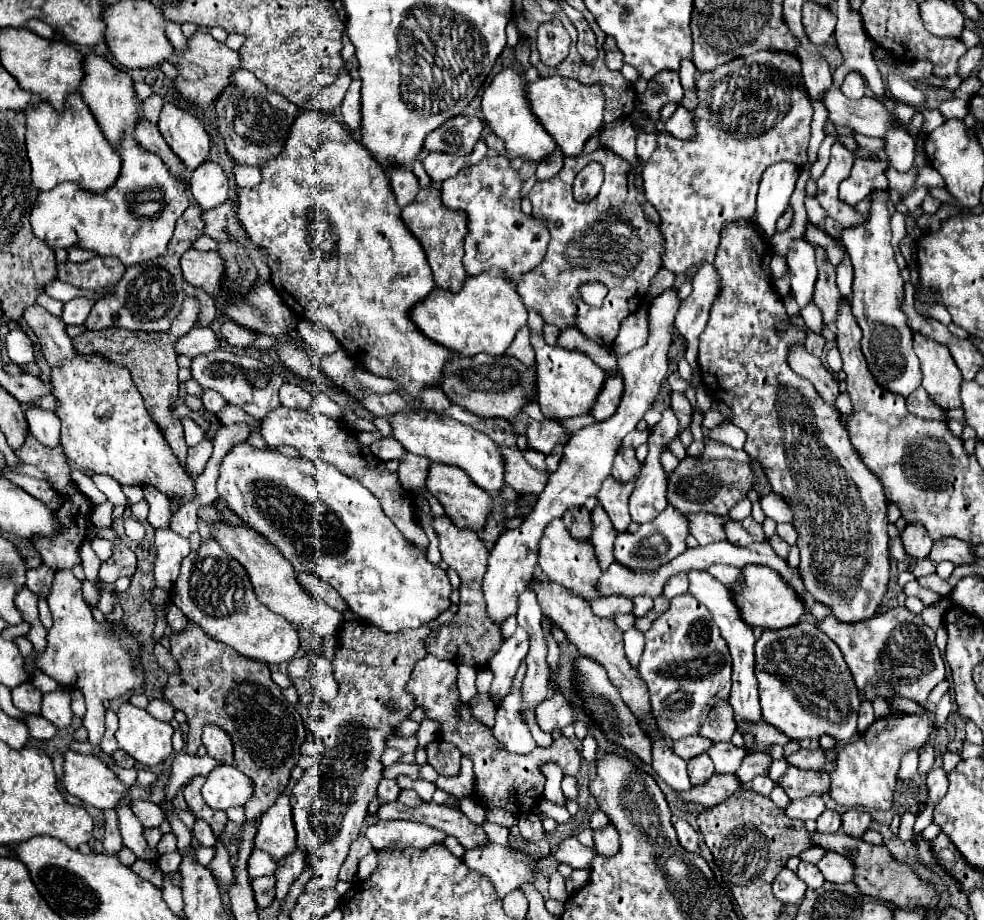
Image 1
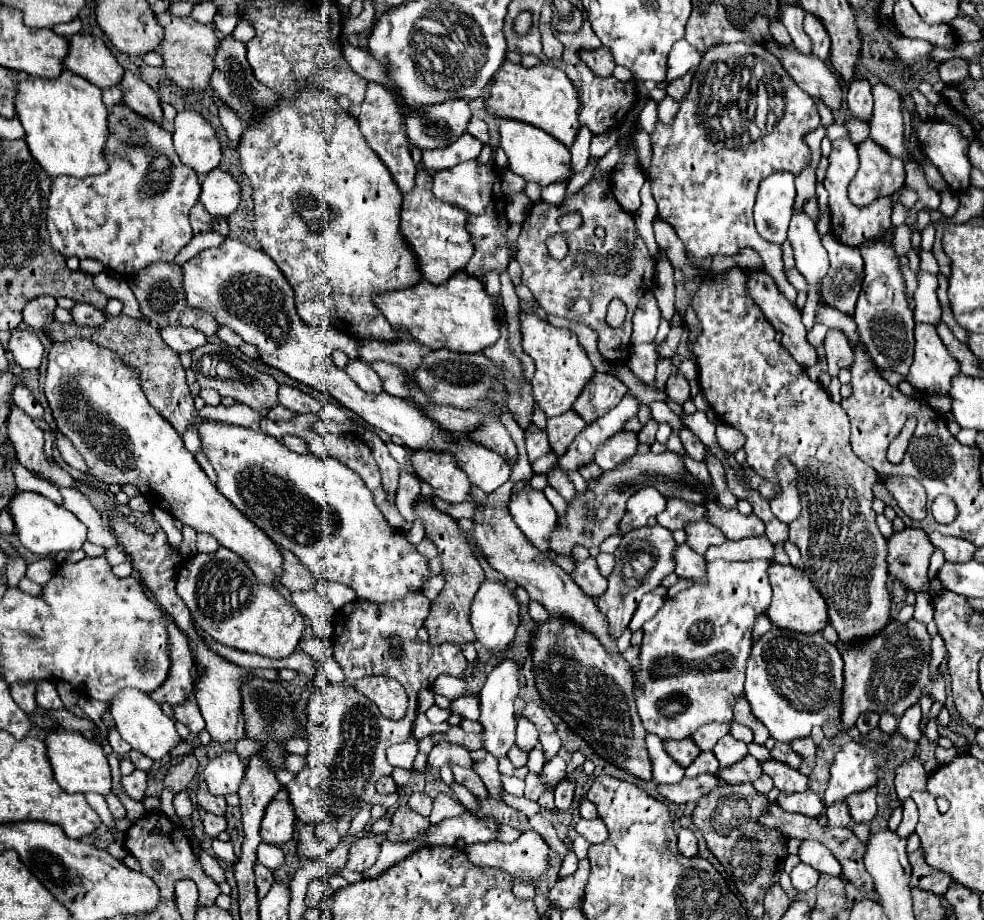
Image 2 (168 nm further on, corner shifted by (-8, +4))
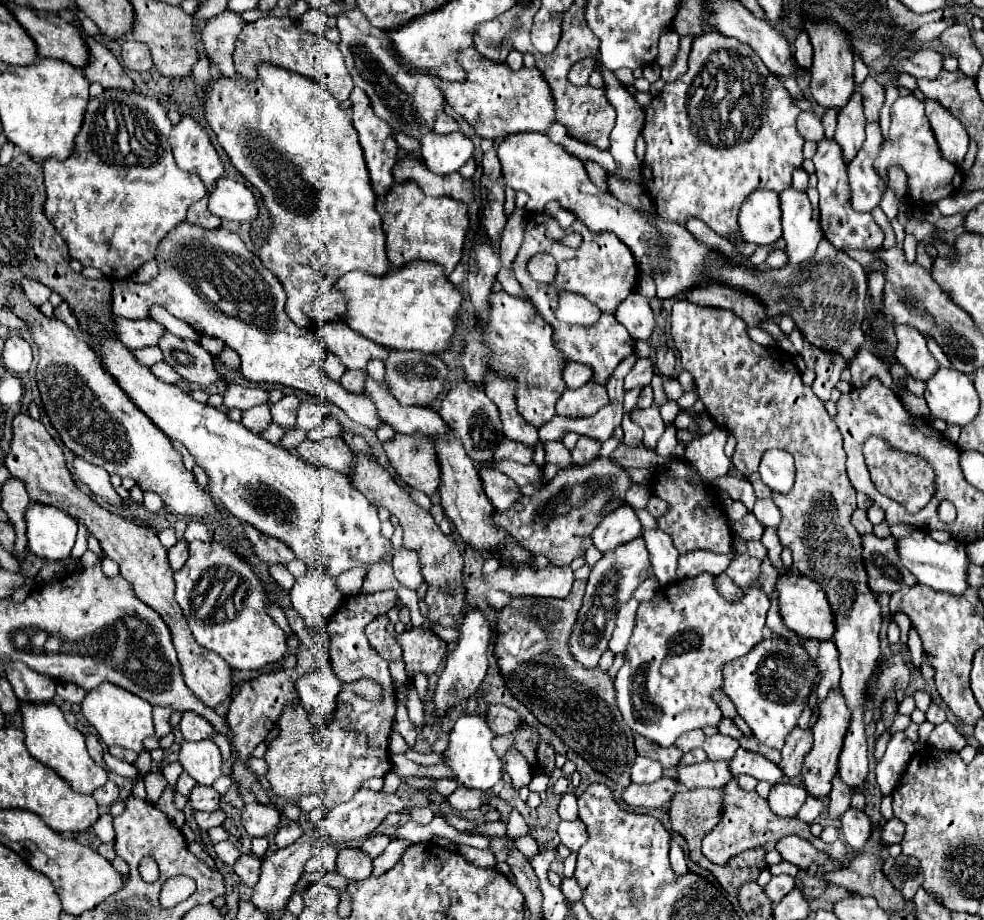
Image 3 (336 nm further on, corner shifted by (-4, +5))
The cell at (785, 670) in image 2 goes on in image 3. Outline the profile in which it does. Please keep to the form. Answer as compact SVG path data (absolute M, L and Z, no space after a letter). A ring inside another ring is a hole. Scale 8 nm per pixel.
M782 636L764 638L744 658L736 658L724 666L724 694L732 698L738 714L752 728L754 736L776 750L784 746L786 736L796 728L798 718L820 680L822 672L806 646Z

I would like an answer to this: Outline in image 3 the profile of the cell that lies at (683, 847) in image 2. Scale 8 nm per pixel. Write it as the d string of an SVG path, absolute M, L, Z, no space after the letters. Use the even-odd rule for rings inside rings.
M672 840L672 844L670 844L670 864L672 864L672 868L674 868L676 874L686 874L686 872L688 872L686 854L684 854L684 850L680 848L680 844L674 842L674 840Z

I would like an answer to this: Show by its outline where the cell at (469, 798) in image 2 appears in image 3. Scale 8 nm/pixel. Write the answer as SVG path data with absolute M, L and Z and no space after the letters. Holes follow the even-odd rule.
M392 731L388 741L388 752L390 754L404 754L408 745L403 737L395 731Z

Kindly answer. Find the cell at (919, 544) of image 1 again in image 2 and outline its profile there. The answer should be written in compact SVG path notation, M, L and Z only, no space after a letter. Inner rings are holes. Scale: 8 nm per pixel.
M904 529L888 539L888 575L906 591L928 593L928 565L934 547L920 529Z

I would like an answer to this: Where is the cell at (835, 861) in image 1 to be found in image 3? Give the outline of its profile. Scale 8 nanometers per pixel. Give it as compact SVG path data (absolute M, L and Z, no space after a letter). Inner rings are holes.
M794 834L782 838L776 844L776 850L782 854L784 860L796 864L800 870L808 870L812 864L824 866L830 860L830 856L824 850L818 850L808 840L800 838L800 836L794 836Z

